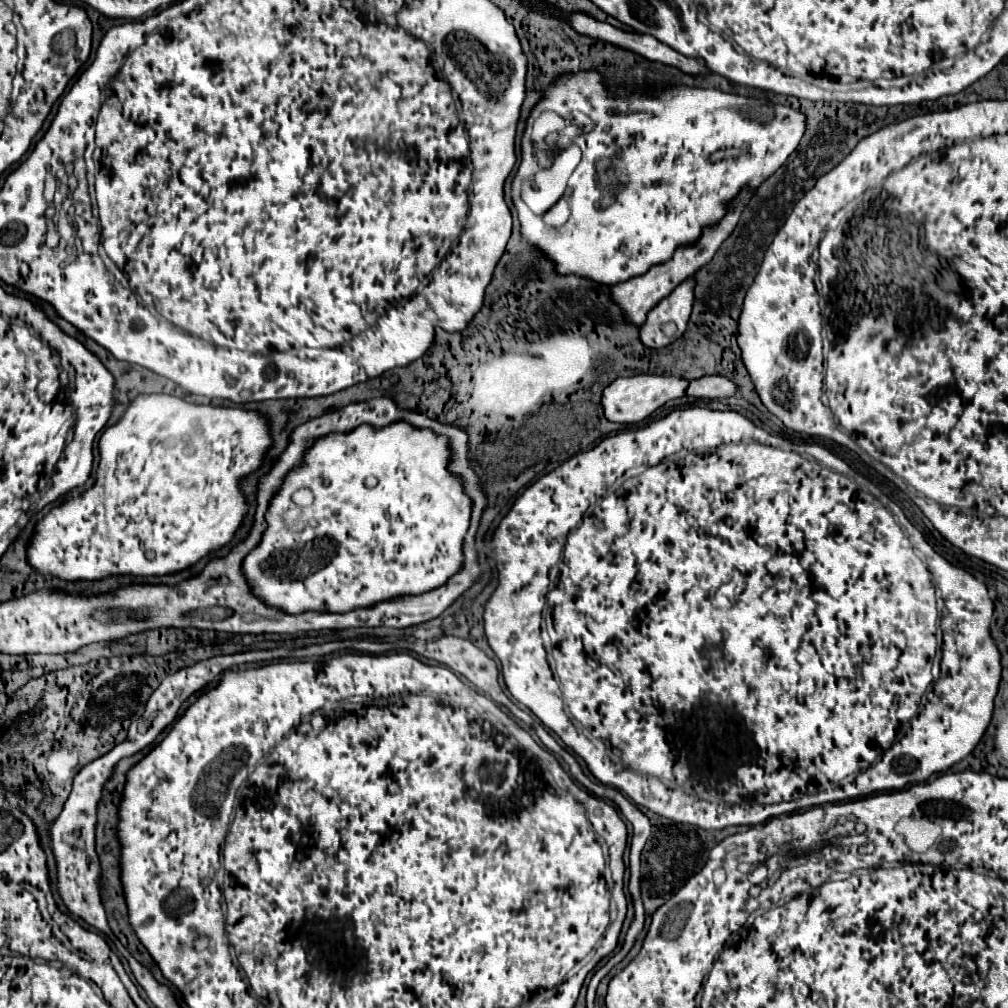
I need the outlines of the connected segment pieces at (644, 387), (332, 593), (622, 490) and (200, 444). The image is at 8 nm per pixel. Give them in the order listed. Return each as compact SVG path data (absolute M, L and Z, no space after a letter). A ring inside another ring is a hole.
M637 374L629 378L617 378L603 390L603 410L611 422L617 424L637 424L649 418L657 408L665 402L681 398L687 394L689 380L675 378L675 376L655 376L655 374Z
M405 420L387 424L385 428L361 424L349 434L331 432L317 438L305 448L301 462L281 480L281 486L271 496L265 512L267 528L261 542L243 558L241 572L253 596L291 616L305 612L347 614L385 600L421 596L447 584L447 580L463 568L463 540L469 530L473 506L473 500L465 492L463 478L449 470L451 456L447 436L435 434L431 428L415 428ZM321 460L329 460L329 466L321 466ZM299 488L311 488L315 502L311 508L301 508L305 530L293 534L283 526L281 516L285 510L295 508L291 496Z
M685 406L685 407L681 407L681 408L679 408L679 410L673 410L673 412L671 412L671 414L667 414L667 416L665 416L665 418L661 418L661 420L655 420L655 422L651 422L651 423L650 423L650 424L647 424L647 426L645 426L645 428L639 428L639 430L627 430L627 432L619 432L619 434L617 434L617 436L609 436L609 438L605 438L605 440L601 440L601 442L599 442L599 444L597 444L597 446L595 446L595 448L591 448L591 450L587 450L587 452L579 452L579 454L577 454L577 456L573 456L573 458L571 458L571 460L567 460L567 462L565 462L565 464L561 464L561 466L559 466L559 468L555 468L555 470L553 470L553 472L549 472L549 474L545 474L545 476L543 476L543 478L539 478L539 480L537 480L537 482L535 482L535 484L533 484L533 486L529 486L529 488L527 488L527 490L525 490L525 494L523 494L523 496L519 496L519 498L517 498L517 502L515 502L515 504L513 504L513 508L511 508L511 510L509 510L509 514L507 514L507 516L505 516L505 518L503 518L503 520L501 520L501 524L499 524L499 528L497 528L497 532L495 532L495 534L493 534L493 550L495 550L495 554L497 554L497 574L499 574L499 586L497 586L497 590L495 590L495 592L493 592L493 596L491 596L491 600L489 600L489 604L487 604L487 606L485 606L485 614L483 614L483 618L485 618L485 634L487 634L487 642L489 642L489 646L491 646L491 648L493 648L493 652L495 652L495 654L497 654L497 658L499 658L499 662L501 662L501 674L503 674L503 680L505 680L505 684L507 684L507 688L509 688L509 692L511 692L511 696L513 696L513 698L515 698L515 700L517 700L517 702L521 702L521 704L523 704L523 706L527 706L527 708L529 708L529 710L531 710L531 712L533 712L533 714L535 714L535 716L537 716L537 718L539 718L539 720L541 720L541 722L543 722L543 724L545 724L545 726L547 726L547 728L549 728L549 730L553 730L553 732L555 732L555 734L557 734L557 736L559 736L559 738L560 738L560 739L561 739L561 741L562 741L562 742L565 742L565 746L569 746L569 748L571 748L571 750L573 750L573 752L575 752L575 754L577 754L577 756L581 756L581 758L583 758L583 760L585 760L585 762L587 762L587 768L589 768L589 772L591 772L591 774L593 774L593 776L595 776L595 778L597 778L597 780L599 780L599 782L601 782L601 784L605 784L605 786L615 786L615 788L617 788L617 790L621 790L621 792L623 792L623 794L627 794L627 796L629 796L629 798L631 798L631 800L633 800L633 802L635 802L635 804L639 804L639 806L645 806L645 808L649 808L649 810L653 810L653 812L655 812L655 814L659 814L659 816L665 816L665 818L669 818L669 820L673 820L673 822L677 822L677 824L691 824L691 826L697 826L697 828L703 828L703 830L721 830L721 828L727 828L727 826L739 826L739 824L749 824L749 826L755 826L755 824L763 824L763 822L767 822L767 820L769 820L769 818L775 818L775 816L781 816L781 814L789 814L789 812L797 812L797 810L805 810L805 808L811 808L811 806L815 806L815 804L817 804L817 806L819 806L819 804L827 804L827 802L841 802L841 800L849 800L849 798L865 798L865 796L869 796L869 794L875 794L875 792L887 792L887 790L903 790L903 788L905 788L905 786L909 786L909 784L915 784L915 782L923 782L923 780L927 780L927 778L929 778L929 776L931 776L931 774L935 774L935 772L941 772L941 770L947 770L947 768L951 768L951 766L953 766L953 764L957 764L957 762L959 762L959 760L963 760L963 758L965 758L965 756L969 756L969 754L971 754L971 752L973 752L973 748L975 748L975 746L977 746L977 742L979 742L979 740L981 740L981 736L983 736L983 734L985 734L985 730L987 730L987 726L989 726L989 722L991 722L991 704L993 704L993 698L995 698L995 694L997 694L997 686L999 686L999 680L1001 680L1001 656L999 656L999 650L997 650L997 646L995 646L995 644L993 644L993 642L991 642L991 634L989 634L989 626L987 626L987 624L991 624L991 616L993 616L993 602L991 602L991 600L989 600L989 594L987 594L987 588L985 588L985 586L983 586L983 584L981 584L981 582L977 582L977 580L975 580L975 578L973 578L973 576L971 576L971 574L969 574L969 572L965 572L965 570L959 570L959 567L956 567L956 566L953 566L953 564L949 564L949 562L948 562L948 561L947 561L947 560L945 560L945 559L944 559L944 558L943 558L943 556L940 556L940 555L939 555L939 554L938 554L938 553L937 553L937 552L935 552L935 551L934 551L934 550L933 550L933 548L932 548L932 547L931 547L931 546L930 546L930 544L929 544L929 543L928 543L928 542L927 542L927 541L926 541L926 539L925 539L925 537L924 537L924 536L923 536L923 534L921 534L921 532L919 532L919 530L918 530L918 529L916 529L916 528L915 528L915 527L914 527L914 526L913 526L913 525L912 525L912 524L911 524L911 523L910 523L910 522L909 522L909 521L908 521L908 520L907 520L907 519L906 519L906 520L905 520L905 519L904 519L904 517L903 517L903 516L902 516L902 512L901 512L901 508L900 508L900 507L899 507L899 506L898 506L898 505L897 505L897 504L896 504L896 503L895 503L895 502L894 502L894 501L893 501L893 500L892 500L892 499L889 499L889 498L890 498L890 497L888 497L888 496L887 496L887 495L885 495L885 494L884 494L884 493L883 493L883 492L882 492L882 491L881 491L881 490L880 490L880 489L879 489L879 487L878 487L878 486L876 486L876 485L875 485L875 484L874 484L874 483L873 483L873 482L872 482L872 481L870 481L870 480L869 480L869 479L868 479L868 478L866 478L866 477L864 477L864 476L863 476L863 475L861 475L861 474L859 474L859 473L857 473L857 472L856 472L856 471L854 471L854 470L853 470L853 469L852 469L852 468L851 468L851 467L850 467L850 466L849 466L849 465L848 465L848 464L847 464L847 463L845 463L845 462L844 462L844 461L843 461L843 460L841 460L841 459L840 459L840 458L838 458L838 457L837 457L837 456L835 456L835 455L834 455L834 454L832 454L832 452L831 452L831 451L829 451L829 450L827 450L827 449L825 449L825 448L824 448L824 447L821 447L821 446L819 446L819 445L817 445L817 444L811 444L811 443L806 443L806 442L804 442L804 443L794 443L794 442L792 442L792 441L790 441L790 440L788 440L788 439L787 439L787 438L785 438L785 437L781 437L781 436L775 436L775 435L773 435L773 434L771 434L771 433L768 433L768 432L767 432L767 431L766 431L766 430L764 430L764 429L762 429L762 428L760 428L760 427L758 427L758 426L756 426L756 425L755 425L755 424L754 424L754 423L753 423L753 422L751 422L751 421L750 421L750 420L749 420L749 419L747 419L747 418L746 418L746 417L745 417L745 416L743 416L743 415L742 415L742 414L740 414L740 413L739 413L739 412L715 412L715 410L711 410L711 409L709 409L709 408L707 408L707 407L699 407L699 406L690 406L690 408L689 408L689 406ZM641 466L643 466L643 468L647 468L647 470L645 470L645 472L643 472L643 474L641 474L641 476L637 476L637 478L627 478L627 480L623 480L623 484L621 484L621 486L619 486L619 488L617 488L617 490L615 490L615 492L611 492L611 494L609 494L609 498L607 498L607 496L605 496L605 492L607 492L607 490L609 490L609 488L611 488L611 486L613 486L613 484L615 484L615 482L617 482L617 480L619 480L619 478L621 478L621 476L623 476L623 474L625 474L625 472L627 472L627 470L631 470L631 468L641 468ZM561 556L563 556L563 560L561 560L561 562L563 562L563 564L559 564L559 568L561 568L561 574L559 574L559 582L557 582L557 586L555 586L555 588L551 588L551 590L549 590L549 570L551 570L551 566L553 566L553 564L557 564L557 560L559 560L559 558L561 558ZM541 610L543 610L543 611L542 611L542 615L543 615L543 618L544 618L544 619L545 619L545 622L546 622L546 624L547 624L547 631L548 631L548 632L549 632L549 636L551 636L551 642L553 642L553 646L555 646L555 648L553 648L553 658L555 658L555 672L557 672L557 676L559 676L559 682L561 682L561 688L559 688L559 682L557 682L557 676L555 676L555 674L553 674L553 670L551 670L551 666L549 666L549 660L547 660L547 654L546 654L546 650L545 650L545 646L543 646L543 640L541 640ZM935 660L938 660L938 662L940 662L940 660L941 660L941 678L939 678L939 682L935 682L935 684L933 684L933 686L931 686L931 690L933 690L933 692L931 692L931 694L933 694L933 696L925 696L925 694L927 694L927 692L925 692L925 690L927 690L927 686L929 686L929 684L931 684L931 683L932 683L932 681L933 681L933 676L932 676L932 672L931 672L931 670L932 670L932 667L933 667L933 664L934 664L934 661L935 661ZM707 776L719 776L719 792L717 792L717 784L715 784L715 778L707 778Z
M151 394L151 396L139 396L135 398L135 402L129 406L129 410L125 412L125 416L111 428L107 428L99 440L99 452L101 452L101 462L99 462L99 470L97 470L97 480L95 486L91 490L85 490L83 494L79 494L77 498L67 500L65 504L53 508L39 524L35 530L35 536L31 538L31 544L27 548L27 556L29 562L33 564L33 568L51 574L51 576L59 576L63 580L101 580L109 574L131 574L131 576L165 576L165 574L173 574L179 570L185 570L189 566L193 566L199 558L207 556L211 550L221 548L223 544L227 544L233 536L233 532L237 530L237 526L241 524L241 516L245 514L247 506L245 500L239 492L239 478L243 478L245 474L253 472L261 458L265 456L267 448L271 446L271 438L269 438L269 426L265 422L265 418L257 412L245 412L239 408L215 408L215 406L195 406L189 404L181 398L175 396L165 396L165 394Z

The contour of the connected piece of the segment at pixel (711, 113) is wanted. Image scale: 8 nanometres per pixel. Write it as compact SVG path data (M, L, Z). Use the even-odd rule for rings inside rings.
M597 72L561 76L561 80L545 92L545 98L533 108L531 116L537 116L543 110L553 110L563 118L569 118L571 112L583 112L595 122L595 128L579 138L583 158L569 178L571 192L567 194L567 202L571 216L561 228L547 226L543 218L533 214L521 200L521 182L527 178L535 180L539 172L539 158L529 164L529 132L525 130L521 166L513 180L513 204L517 208L521 232L557 264L557 272L589 276L591 280L609 286L639 276L653 264L667 262L675 248L693 244L705 226L716 224L725 216L727 202L735 198L743 186L749 184L751 188L757 188L789 158L807 128L803 112L767 100L723 94L715 88L701 90L679 86L663 92L653 90L641 96L619 90L619 96L613 98ZM703 124L713 126L711 132L705 134L715 136L713 140L697 138L701 136L699 126Z

